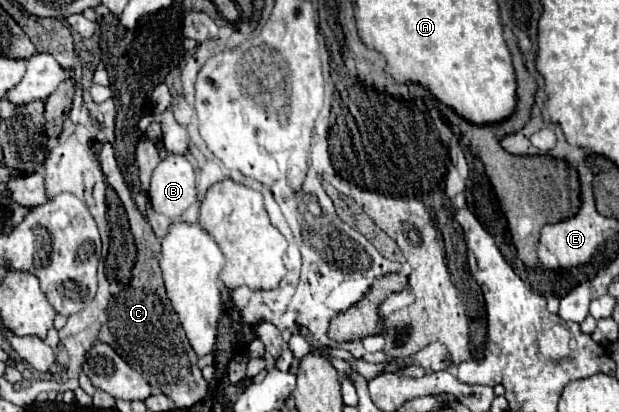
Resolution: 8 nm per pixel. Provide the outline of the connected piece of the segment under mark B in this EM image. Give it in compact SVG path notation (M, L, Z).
M168 155L156 165L150 183L150 201L154 211L170 219L178 219L190 205L200 201L196 173L188 157Z

